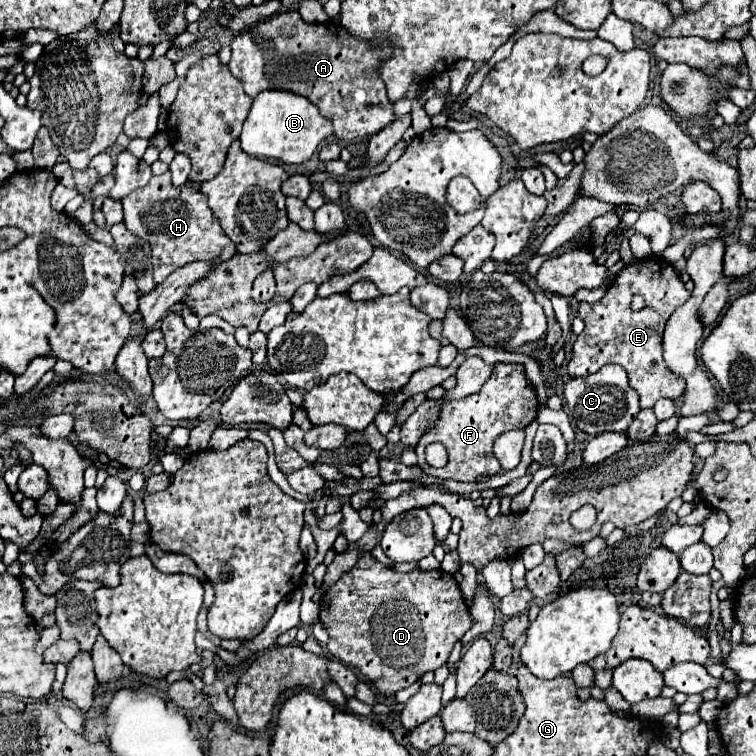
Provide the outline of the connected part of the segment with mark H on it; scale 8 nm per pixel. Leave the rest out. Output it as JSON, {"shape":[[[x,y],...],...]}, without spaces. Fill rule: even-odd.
{"shape":[[[166,172],[160,176],[152,176],[148,186],[130,192],[122,200],[126,228],[134,236],[144,238],[152,248],[156,282],[164,282],[166,276],[170,276],[176,268],[182,268],[190,262],[198,260],[226,262],[236,254],[232,240],[224,236],[224,230],[212,216],[212,210],[206,204],[206,196],[202,192],[196,192],[200,196],[200,200],[196,202],[194,192],[188,194],[184,190],[186,190],[184,186],[174,188],[170,182],[170,172]],[[182,194],[186,194],[186,198]]]}

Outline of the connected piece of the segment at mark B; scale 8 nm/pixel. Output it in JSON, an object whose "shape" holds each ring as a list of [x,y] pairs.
{"shape":[[[278,90],[260,92],[260,96],[254,98],[240,134],[240,146],[246,154],[256,158],[278,158],[284,164],[302,164],[310,160],[324,142],[332,140],[332,122],[324,118],[320,110],[308,102],[308,98]]]}

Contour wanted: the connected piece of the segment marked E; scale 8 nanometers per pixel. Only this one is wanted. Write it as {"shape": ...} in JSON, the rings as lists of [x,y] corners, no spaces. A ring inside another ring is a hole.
{"shape":[[[660,258],[640,260],[640,264],[626,266],[610,284],[606,296],[596,304],[582,302],[578,308],[578,316],[586,322],[584,332],[574,342],[574,354],[568,362],[568,374],[590,376],[598,372],[606,364],[618,364],[628,374],[628,384],[640,396],[640,408],[654,408],[660,398],[676,400],[684,394],[684,380],[672,374],[672,370],[664,364],[662,358],[662,334],[666,320],[672,312],[688,300],[690,292],[684,282],[674,272],[672,264]],[[642,294],[646,298],[646,308],[634,312],[630,308],[632,296]]]}

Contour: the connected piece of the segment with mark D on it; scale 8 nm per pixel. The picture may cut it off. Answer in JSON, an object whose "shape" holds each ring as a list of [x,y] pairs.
{"shape":[[[362,554],[358,564],[326,590],[320,600],[320,622],[330,634],[328,652],[336,660],[366,676],[372,682],[372,688],[376,688],[382,696],[392,696],[394,692],[420,680],[426,672],[438,670],[446,664],[454,644],[474,624],[454,576],[442,570],[424,572],[420,568],[400,574],[380,562],[374,562],[370,554]]]}

